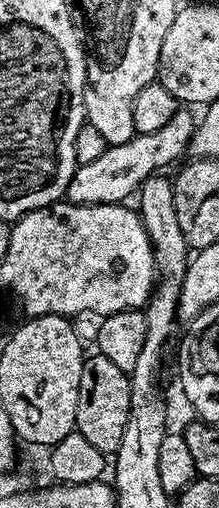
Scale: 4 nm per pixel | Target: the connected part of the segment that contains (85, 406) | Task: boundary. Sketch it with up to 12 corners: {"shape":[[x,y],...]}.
{"shape":[[85,357],[76,432],[106,455],[131,411],[130,374]]}

